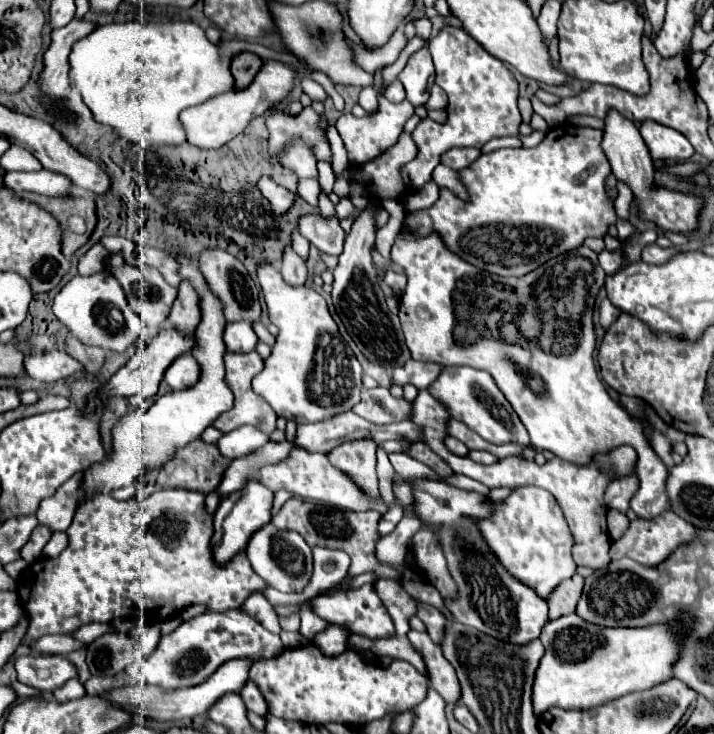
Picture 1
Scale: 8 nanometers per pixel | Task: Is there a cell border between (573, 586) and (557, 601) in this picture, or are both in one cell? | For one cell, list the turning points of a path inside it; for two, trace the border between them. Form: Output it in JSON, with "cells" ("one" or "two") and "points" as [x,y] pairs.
{"cells":"one","points":[[562,590]]}

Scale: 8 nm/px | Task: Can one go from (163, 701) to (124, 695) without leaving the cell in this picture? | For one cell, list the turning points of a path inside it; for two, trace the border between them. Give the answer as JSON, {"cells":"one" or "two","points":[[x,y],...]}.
{"cells":"one","points":[[143,699]]}

